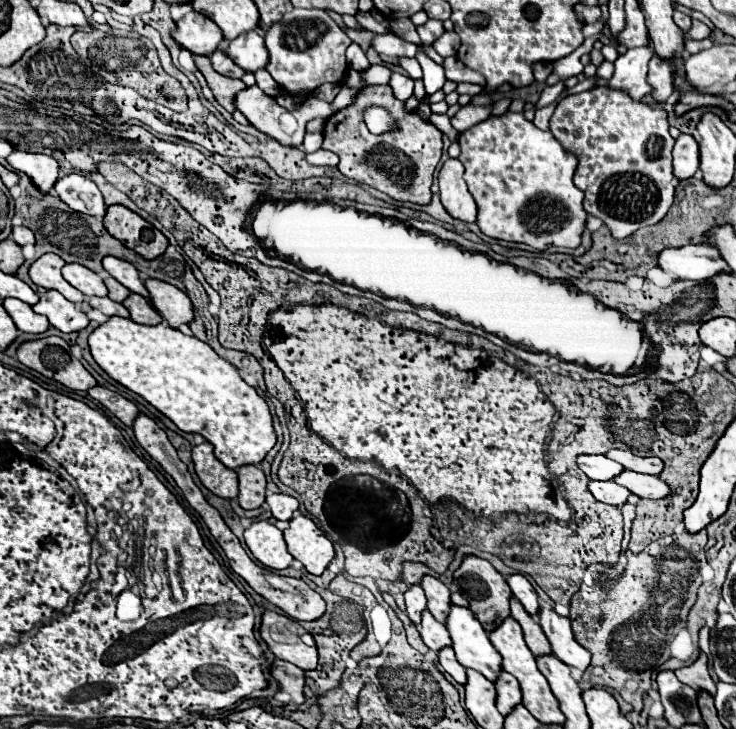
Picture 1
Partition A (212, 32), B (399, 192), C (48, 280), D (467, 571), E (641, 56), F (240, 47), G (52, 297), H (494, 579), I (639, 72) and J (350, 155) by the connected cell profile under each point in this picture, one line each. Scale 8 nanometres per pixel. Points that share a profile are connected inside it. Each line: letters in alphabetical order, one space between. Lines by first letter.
A
B J
C
D H
E I
F
G

